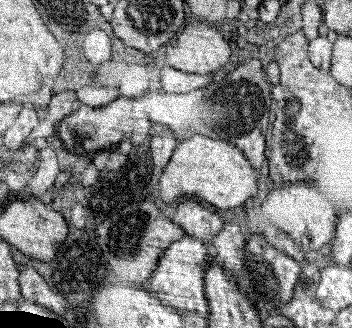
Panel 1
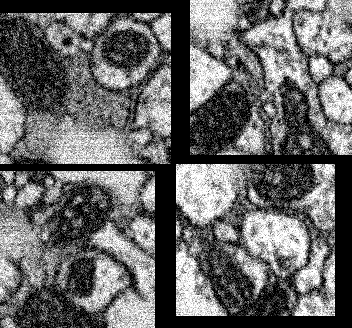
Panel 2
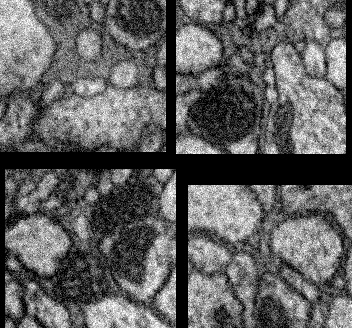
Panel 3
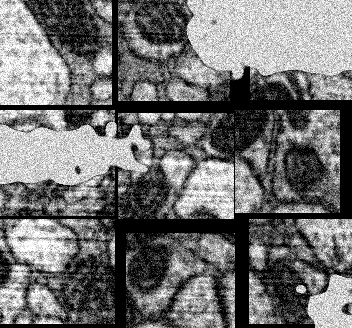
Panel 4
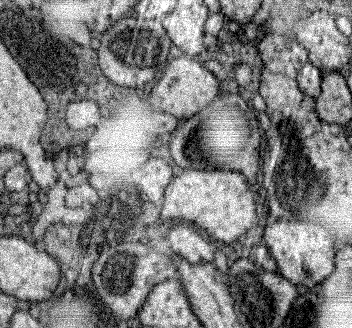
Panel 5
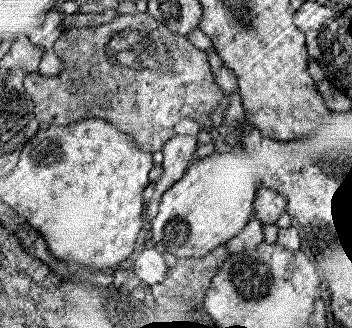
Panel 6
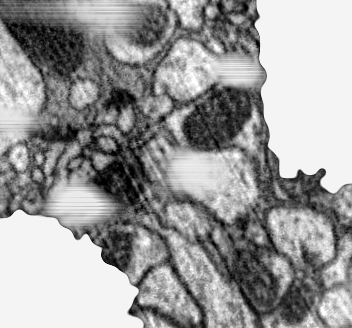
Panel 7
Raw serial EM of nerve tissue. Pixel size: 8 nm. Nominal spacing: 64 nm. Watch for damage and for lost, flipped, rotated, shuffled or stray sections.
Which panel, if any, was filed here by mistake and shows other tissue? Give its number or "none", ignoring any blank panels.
6

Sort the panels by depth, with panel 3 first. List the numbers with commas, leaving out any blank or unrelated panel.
3, 1, 4, 5, 7, 2

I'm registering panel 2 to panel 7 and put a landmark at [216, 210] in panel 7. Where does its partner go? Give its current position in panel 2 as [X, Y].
[189, 216]

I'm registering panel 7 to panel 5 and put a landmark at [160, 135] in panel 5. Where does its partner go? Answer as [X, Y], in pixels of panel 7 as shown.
[162, 117]

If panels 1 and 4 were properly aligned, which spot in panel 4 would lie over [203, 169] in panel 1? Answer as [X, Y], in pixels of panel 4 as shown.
[216, 194]

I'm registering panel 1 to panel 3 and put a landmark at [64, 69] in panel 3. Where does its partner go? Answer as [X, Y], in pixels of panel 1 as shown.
[74, 75]

